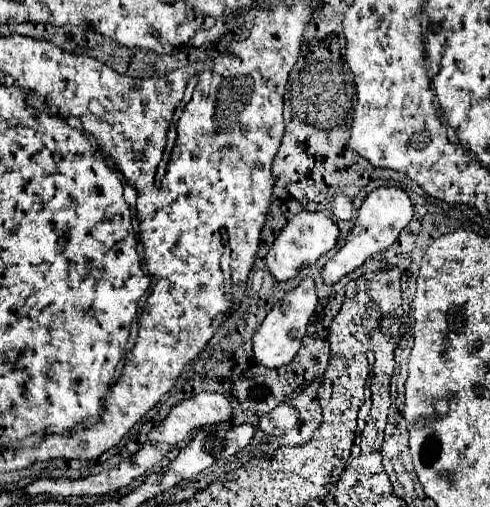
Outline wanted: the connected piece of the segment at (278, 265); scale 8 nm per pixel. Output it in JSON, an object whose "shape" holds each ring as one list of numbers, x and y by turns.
{"shape":[[301,211,293,219,289,219,289,223,279,231,275,243,271,245,271,249,265,257,265,263,277,281,293,279,303,267,313,265,321,255,331,251,337,243,337,237,339,237,339,227,329,215,319,213,319,211,315,211,315,213]]}

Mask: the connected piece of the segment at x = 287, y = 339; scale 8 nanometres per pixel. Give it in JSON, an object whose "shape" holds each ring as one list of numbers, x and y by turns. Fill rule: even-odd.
{"shape":[[307,277,295,289,287,291,285,297,271,307,271,311,267,313,267,317,263,319,263,323,257,327,257,331,253,335,253,353,255,353,255,359,259,365,277,369,277,367,291,363,297,349,301,347,301,339,305,335,307,321,309,321,315,305,317,305,315,285,313,285,313,279]]}

